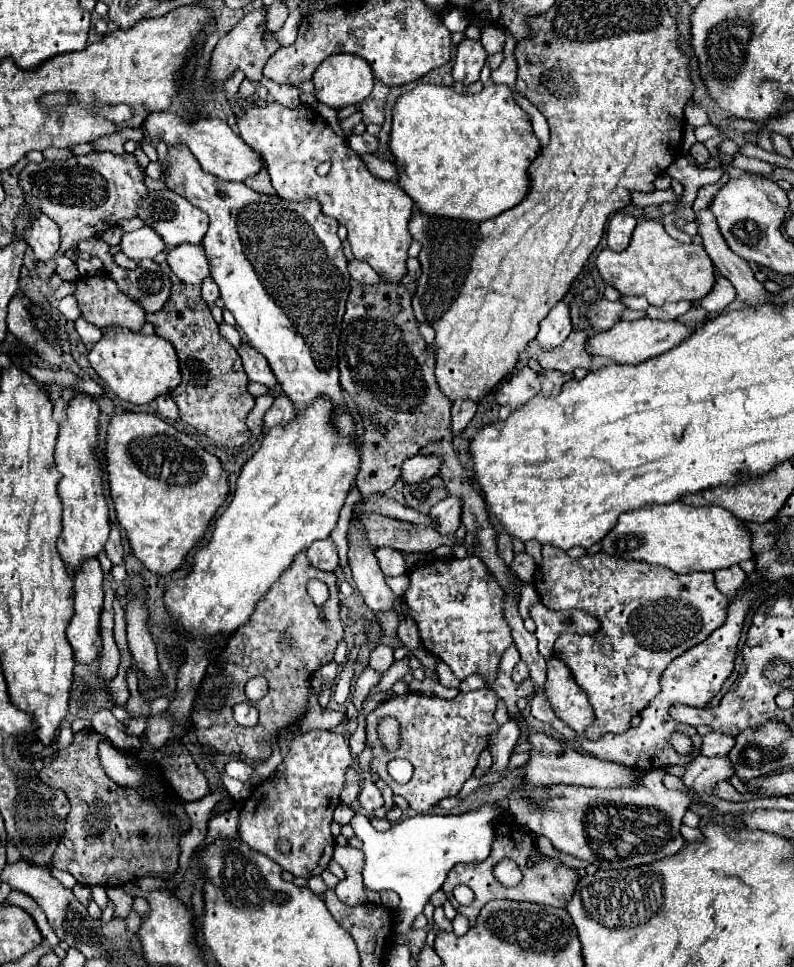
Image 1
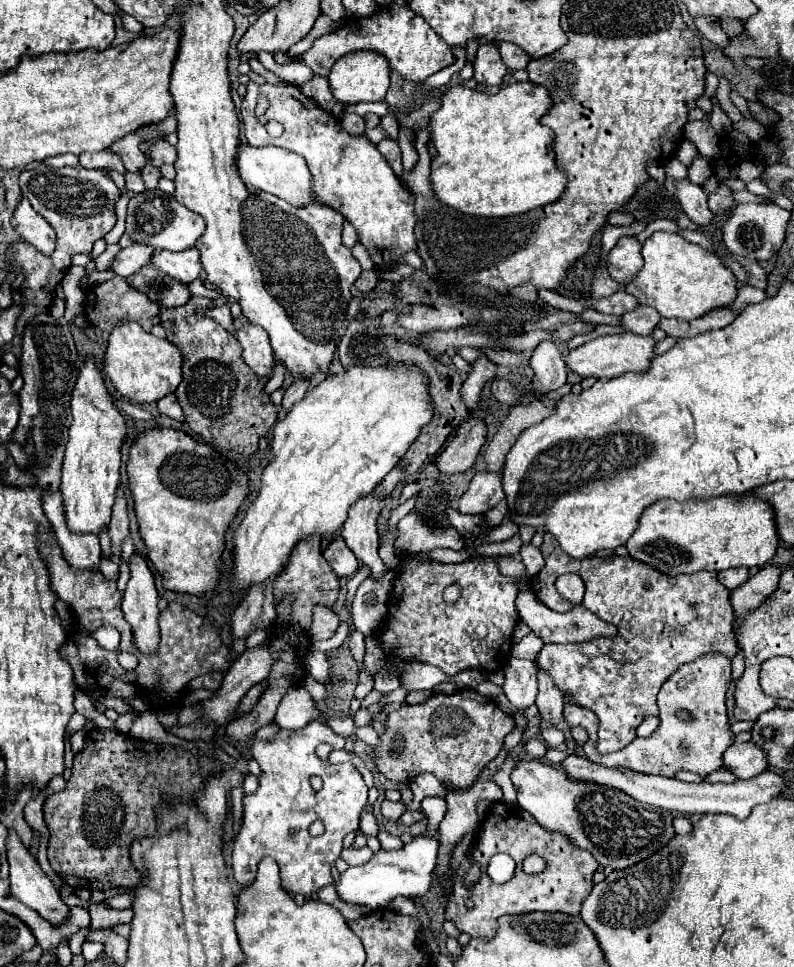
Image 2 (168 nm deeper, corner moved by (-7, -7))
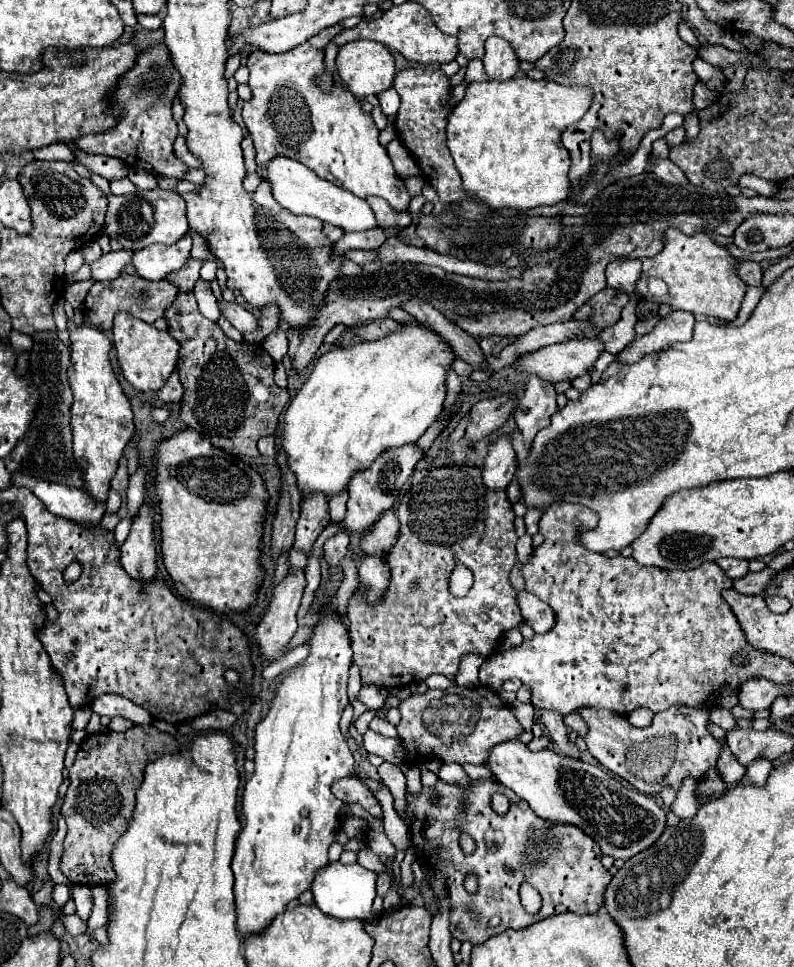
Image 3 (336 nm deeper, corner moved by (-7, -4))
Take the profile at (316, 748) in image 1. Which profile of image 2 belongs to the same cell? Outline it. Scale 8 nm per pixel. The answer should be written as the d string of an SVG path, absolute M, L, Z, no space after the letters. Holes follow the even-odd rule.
M312 718L298 730L278 730L272 740L252 740L252 754L262 768L262 776L258 790L244 796L244 822L232 846L232 868L240 888L252 884L258 862L266 856L278 862L282 888L288 894L310 896L334 882L330 868L342 852L344 836L358 830L360 812L368 800L368 788L362 774L350 762L336 766L322 762L316 756L316 746L322 742L332 748L344 748L346 740L320 718ZM312 776L322 778L322 790L310 786ZM316 820L326 828L322 836L308 834L308 826Z

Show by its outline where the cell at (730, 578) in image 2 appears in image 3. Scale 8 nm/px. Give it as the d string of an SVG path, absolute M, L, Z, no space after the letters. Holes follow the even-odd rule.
M720 559L716 561L730 579L740 579L748 573L748 561L744 559Z

